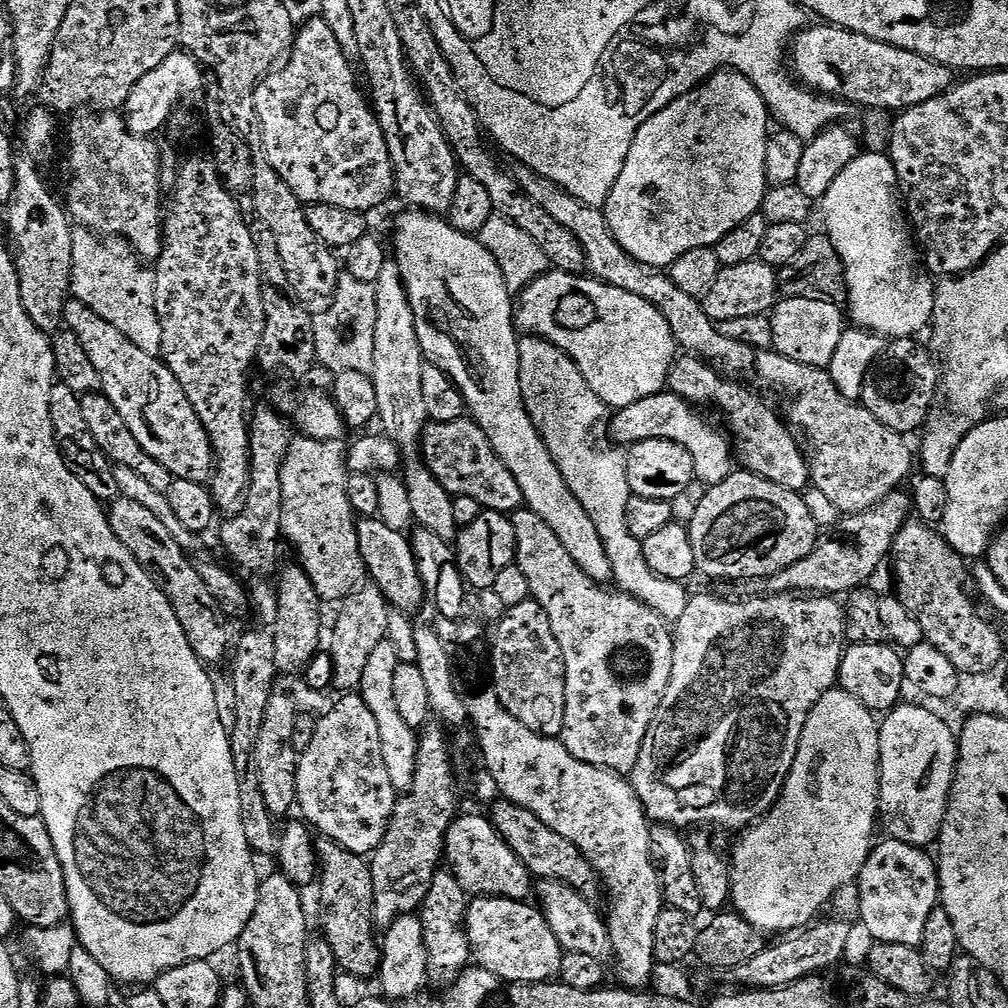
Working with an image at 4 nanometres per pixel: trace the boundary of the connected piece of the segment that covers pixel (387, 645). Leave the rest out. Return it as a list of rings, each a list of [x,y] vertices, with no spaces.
[[[384,639],[371,651],[370,660],[362,673],[358,694],[366,702],[366,706],[370,706],[374,722],[378,722],[378,742],[382,742],[382,762],[386,762],[390,782],[397,794],[403,794],[411,788],[414,770],[418,766],[418,732],[417,729],[406,726],[405,719],[398,712],[398,702],[394,702],[394,670],[398,670],[402,656],[392,640]]]

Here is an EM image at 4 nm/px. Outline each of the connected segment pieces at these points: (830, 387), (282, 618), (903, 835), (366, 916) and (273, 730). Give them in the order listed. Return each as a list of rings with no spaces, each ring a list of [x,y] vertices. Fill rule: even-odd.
[[[770,348],[757,356],[756,368],[772,383],[788,386],[796,395],[789,421],[793,425],[799,424],[812,441],[812,484],[836,509],[846,516],[864,511],[860,500],[868,500],[868,496],[860,496],[860,492],[868,488],[872,476],[876,476],[876,484],[888,484],[888,488],[880,492],[880,501],[897,489],[895,430],[886,426],[887,423],[875,411],[870,412],[861,403],[846,399],[837,390],[827,369],[792,361]],[[868,472],[872,472],[872,476],[868,476]]]
[[[298,564],[285,566],[279,573],[276,587],[278,592],[277,616],[273,621],[276,642],[276,666],[281,675],[294,676],[305,673],[311,660],[322,648],[323,597],[318,595],[311,578]]]
[[[902,702],[890,711],[888,718],[880,724],[879,819],[891,839],[902,840],[907,844],[932,846],[939,841],[946,818],[959,760],[959,739],[955,730],[953,732],[942,717],[924,706]]]
[[[327,838],[317,839],[315,846],[319,860],[318,885],[324,891],[324,904],[328,907],[324,912],[323,935],[343,971],[345,968],[352,976],[375,977],[380,971],[382,948],[373,925],[375,894],[369,861]]]
[[[275,695],[268,704],[261,734],[256,742],[254,767],[256,766],[256,777],[261,798],[268,796],[264,803],[266,808],[272,804],[268,811],[269,817],[287,817],[288,811],[297,807],[297,766],[299,764],[299,753],[293,744],[294,724],[297,722],[299,705],[290,696]]]

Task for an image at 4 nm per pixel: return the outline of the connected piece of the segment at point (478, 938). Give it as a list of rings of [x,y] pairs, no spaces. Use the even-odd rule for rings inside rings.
[[[478,896],[467,905],[466,933],[475,963],[509,984],[543,984],[559,977],[556,976],[562,956],[559,940],[551,932],[541,909],[530,905],[523,900],[508,900],[505,896]]]

